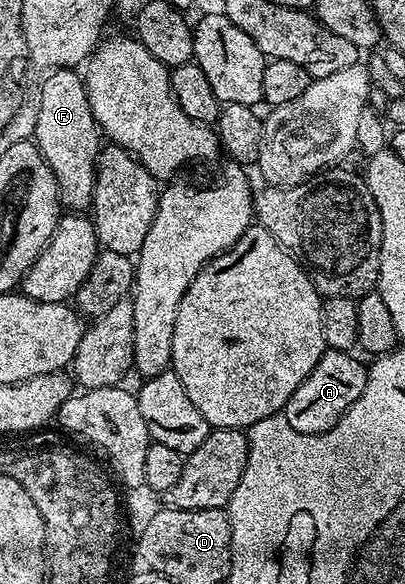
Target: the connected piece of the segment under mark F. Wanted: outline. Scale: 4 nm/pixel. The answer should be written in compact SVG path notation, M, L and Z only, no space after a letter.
M54 69L44 79L41 95L36 96L39 121L35 121L33 139L55 173L62 204L70 212L81 213L93 202L97 152L103 139L87 101L84 78L73 69Z

